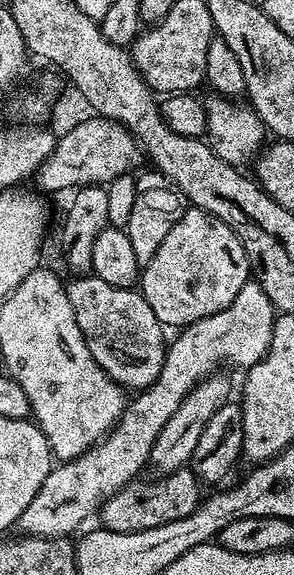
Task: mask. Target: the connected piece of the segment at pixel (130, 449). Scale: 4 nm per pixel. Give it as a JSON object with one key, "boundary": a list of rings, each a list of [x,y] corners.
{"boundary":[[[250,279],[247,283],[243,283],[243,291],[239,291],[239,295],[235,295],[233,302],[223,311],[184,326],[178,332],[181,334],[174,341],[172,338],[168,342],[163,367],[159,371],[155,383],[140,390],[134,396],[137,398],[134,401],[132,398],[126,404],[116,425],[83,455],[70,461],[54,464],[47,479],[43,479],[43,487],[39,487],[39,491],[35,491],[35,499],[31,499],[31,503],[27,503],[27,511],[23,511],[19,522],[20,532],[30,537],[69,537],[76,534],[82,528],[80,525],[92,513],[94,516],[108,497],[118,493],[123,486],[128,485],[140,474],[137,472],[141,468],[144,470],[148,466],[151,447],[155,443],[159,431],[163,431],[167,419],[171,419],[171,415],[175,415],[179,403],[183,403],[183,399],[202,379],[225,367],[221,365],[238,365],[241,371],[247,371],[255,363],[259,363],[259,359],[263,359],[263,355],[267,355],[267,347],[271,347],[273,324],[277,322],[278,316],[271,299],[267,297],[267,291],[263,291],[263,287],[256,279]]]}

